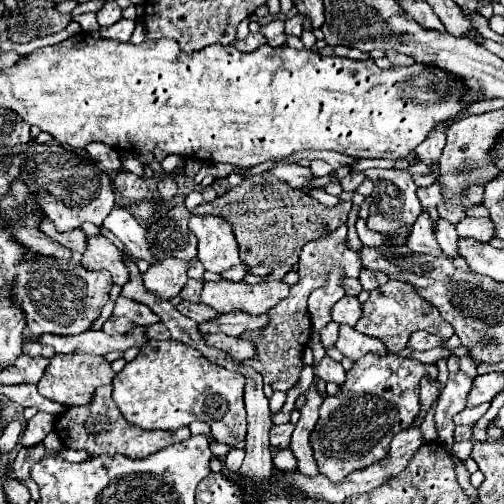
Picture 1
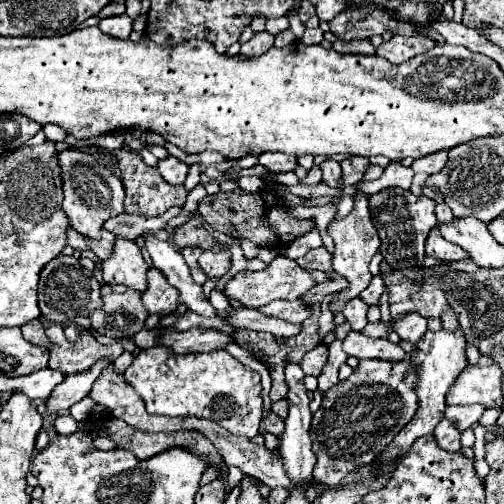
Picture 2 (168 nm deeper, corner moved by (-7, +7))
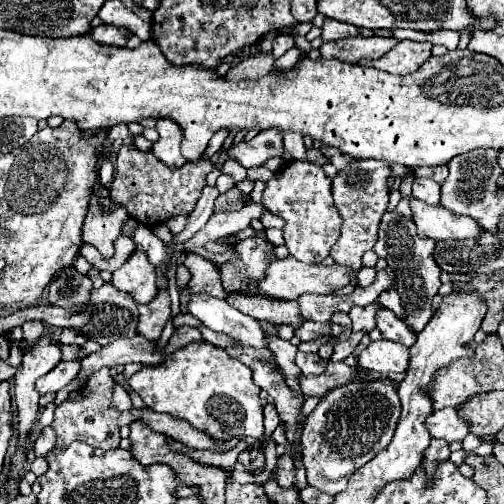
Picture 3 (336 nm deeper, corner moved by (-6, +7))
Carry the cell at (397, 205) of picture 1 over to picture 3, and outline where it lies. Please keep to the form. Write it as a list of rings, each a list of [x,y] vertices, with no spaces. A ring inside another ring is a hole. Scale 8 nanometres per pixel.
[[[387,209],[381,217],[381,225],[379,225],[379,239],[373,247],[373,251],[383,257],[389,267],[395,271],[395,279],[397,279],[397,293],[401,297],[401,303],[407,311],[407,325],[419,333],[427,321],[433,317],[431,311],[431,301],[437,295],[437,289],[441,287],[441,269],[437,267],[435,259],[433,259],[433,251],[435,251],[435,241],[431,239],[423,239],[417,235],[415,231],[415,221],[407,219],[403,215],[399,215],[395,209]]]

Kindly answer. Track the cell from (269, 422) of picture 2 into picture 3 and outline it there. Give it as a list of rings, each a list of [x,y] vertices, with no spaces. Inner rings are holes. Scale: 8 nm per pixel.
[[[267,403],[267,405],[265,405],[265,439],[263,439],[263,443],[260,445],[262,452],[265,450],[267,441],[271,439],[273,431],[279,427],[279,423],[281,423],[281,419],[279,419],[279,413],[277,413],[275,405],[273,405],[273,403]]]

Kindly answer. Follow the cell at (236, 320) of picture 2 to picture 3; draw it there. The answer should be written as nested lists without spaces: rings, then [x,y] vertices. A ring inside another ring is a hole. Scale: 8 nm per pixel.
[[[303,321],[299,327],[295,327],[295,337],[301,341],[311,341],[327,333],[325,323],[315,323],[315,321]]]

